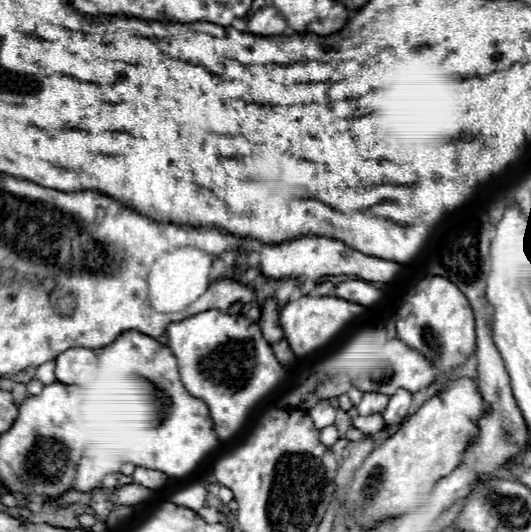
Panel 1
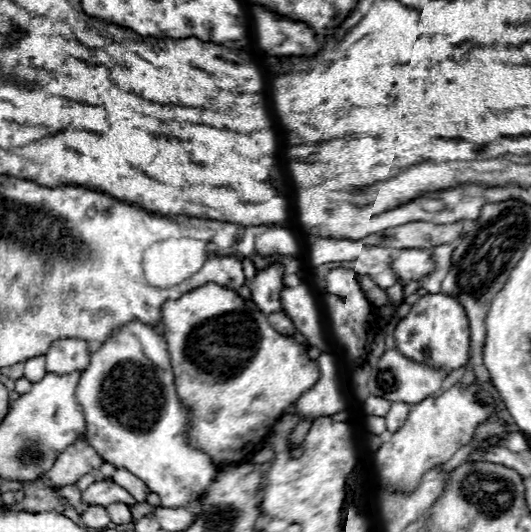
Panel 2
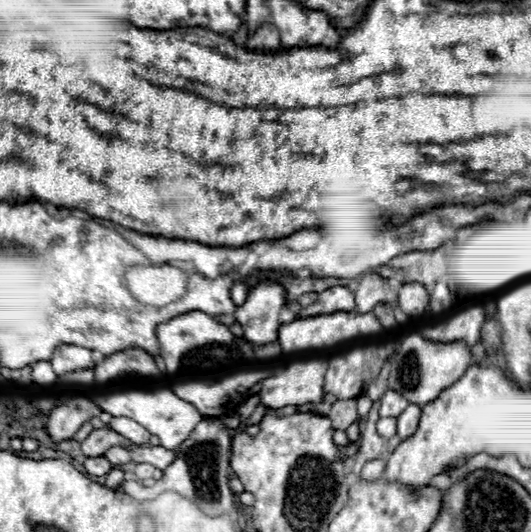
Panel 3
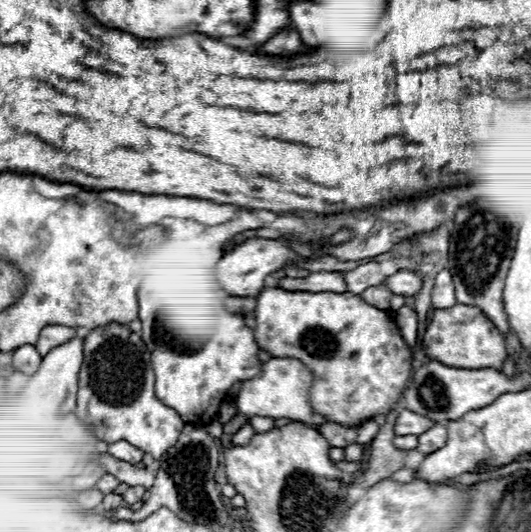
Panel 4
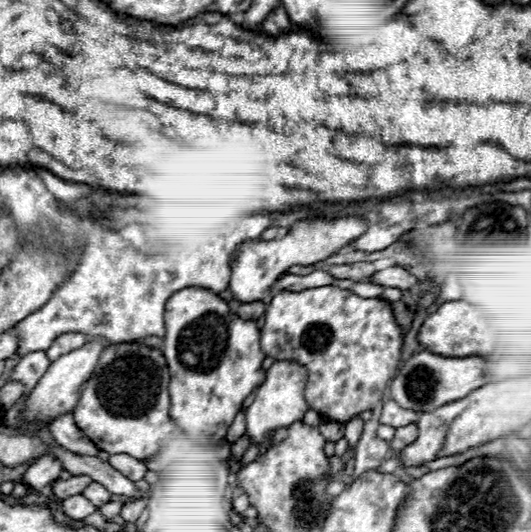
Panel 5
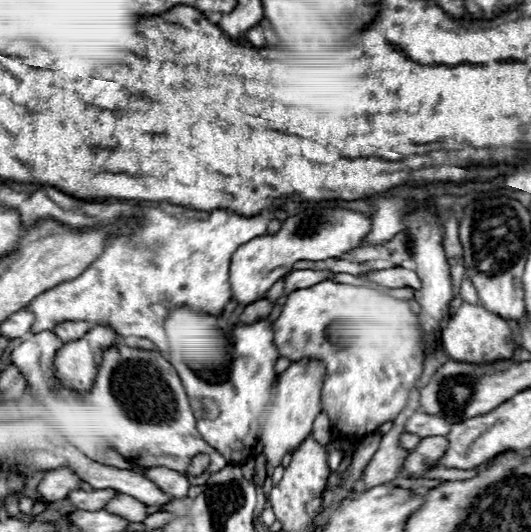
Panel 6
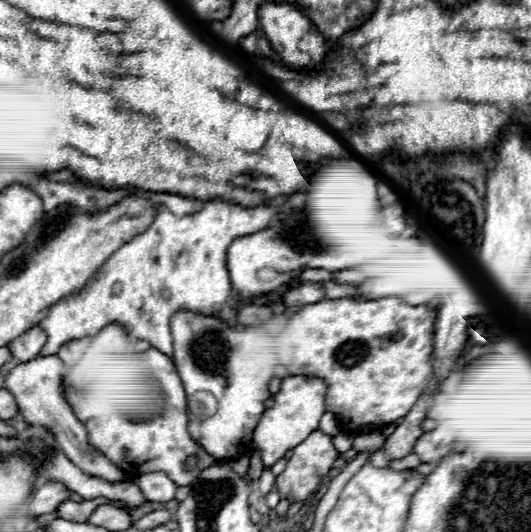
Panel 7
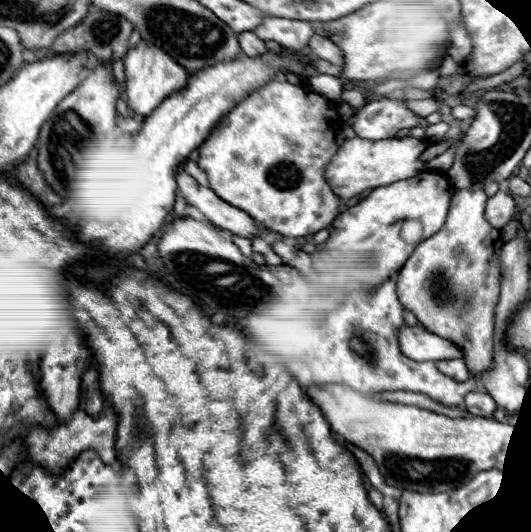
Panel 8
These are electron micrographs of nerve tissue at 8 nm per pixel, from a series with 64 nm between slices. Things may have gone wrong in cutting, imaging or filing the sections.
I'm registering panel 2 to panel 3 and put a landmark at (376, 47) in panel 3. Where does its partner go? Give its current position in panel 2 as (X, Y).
(361, 59)

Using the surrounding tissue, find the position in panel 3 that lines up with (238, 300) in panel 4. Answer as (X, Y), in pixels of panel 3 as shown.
(263, 346)

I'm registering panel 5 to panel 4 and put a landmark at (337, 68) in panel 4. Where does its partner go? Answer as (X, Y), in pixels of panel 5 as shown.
(319, 42)

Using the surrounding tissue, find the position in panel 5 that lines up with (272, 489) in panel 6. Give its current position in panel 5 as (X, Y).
(250, 473)

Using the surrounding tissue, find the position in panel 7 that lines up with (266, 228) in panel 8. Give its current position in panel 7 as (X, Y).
(331, 304)

